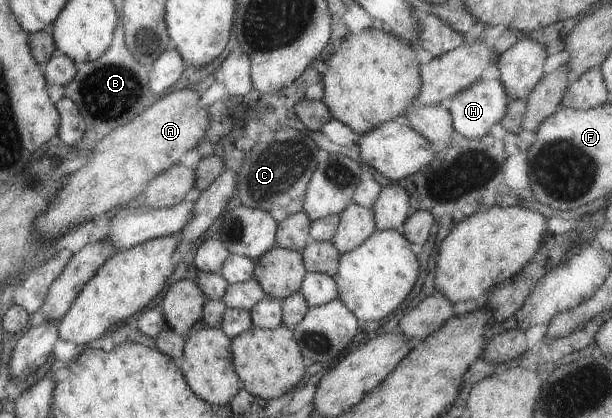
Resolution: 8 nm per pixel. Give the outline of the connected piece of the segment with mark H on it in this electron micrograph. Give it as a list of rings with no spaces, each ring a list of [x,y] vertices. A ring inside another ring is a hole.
[[[479,80],[473,85],[465,87],[447,99],[443,99],[439,104],[451,119],[451,127],[459,135],[471,140],[478,140],[487,135],[488,129],[495,123],[499,123],[507,111],[507,105],[511,103],[511,99],[507,97],[503,85],[495,80]]]

